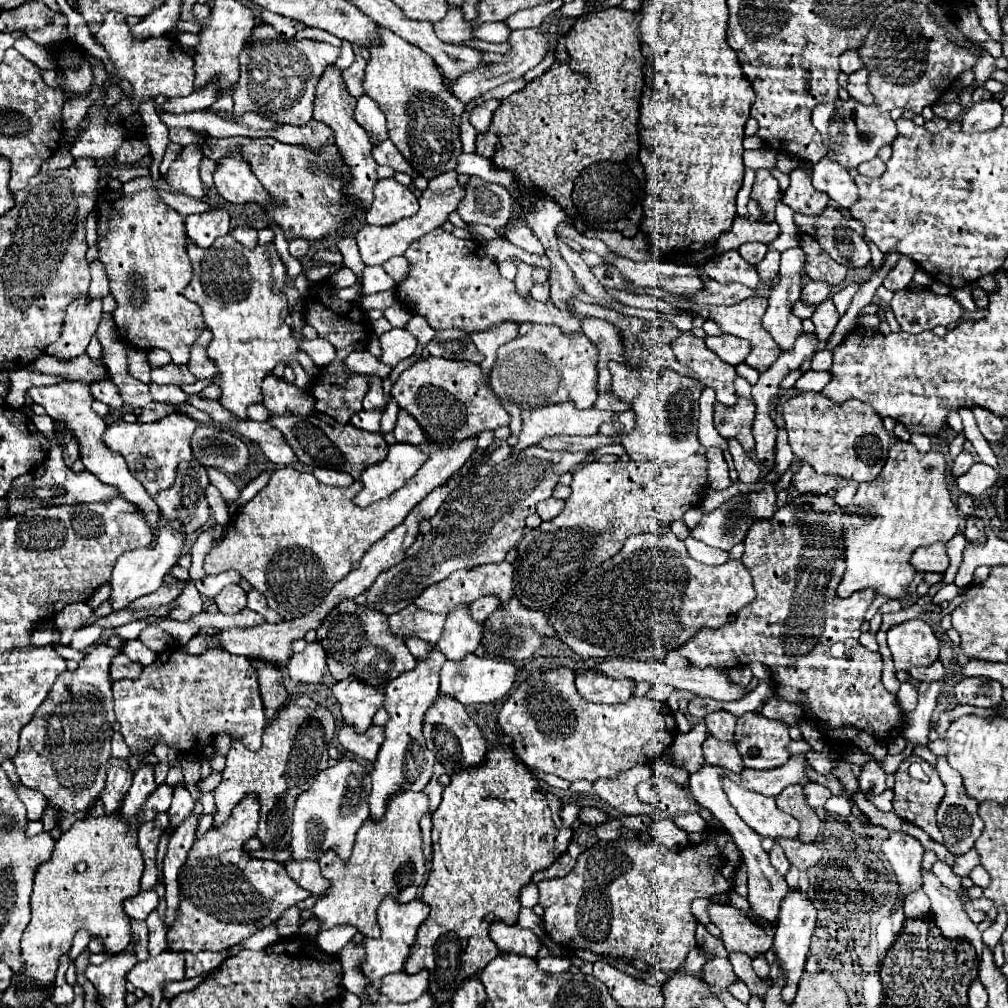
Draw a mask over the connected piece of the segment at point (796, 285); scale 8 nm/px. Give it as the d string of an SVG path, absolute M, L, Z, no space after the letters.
M789 248L781 254L781 266L779 266L779 284L773 288L771 298L769 298L769 306L767 312L763 316L763 328L771 334L771 338L777 342L781 352L791 352L795 340L799 338L801 330L801 320L797 316L793 316L791 306L799 300L799 290L803 284L803 266L805 266L805 254L801 248Z

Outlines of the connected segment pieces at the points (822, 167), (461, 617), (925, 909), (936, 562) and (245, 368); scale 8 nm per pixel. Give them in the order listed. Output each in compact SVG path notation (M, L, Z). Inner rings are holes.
M823 158L813 166L813 188L825 192L839 208L849 210L857 202L857 186L843 166L835 166L829 158Z
M463 606L455 610L455 614L447 614L443 636L439 638L435 648L443 652L447 660L461 662L467 654L475 652L475 648L479 646L481 630L483 626L471 622L471 618L467 618L467 606Z
M917 890L915 894L907 896L907 902L903 904L903 912L907 918L911 920L919 920L919 918L931 918L931 902L927 898L927 894L923 894L921 890Z
M935 542L931 546L923 546L913 554L913 566L919 572L945 572L949 568L949 556L945 552L943 542Z
M231 234L219 236L207 250L189 242L189 258L193 262L193 280L185 296L199 304L205 324L213 332L207 356L217 364L213 382L221 388L219 402L237 418L249 420L247 408L261 404L261 384L279 362L291 366L297 362L297 342L285 324L287 298L281 292L285 284L285 266L275 252L275 244L249 250Z

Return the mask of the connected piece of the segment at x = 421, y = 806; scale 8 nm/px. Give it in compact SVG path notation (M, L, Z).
M403 792L387 804L385 818L381 822L367 820L355 838L353 854L347 864L339 862L333 854L323 854L319 860L321 874L331 882L325 896L311 908L311 917L299 927L299 936L312 938L319 930L329 930L339 924L355 926L357 932L377 938L377 908L385 896L393 896L397 902L411 902L417 890L425 884L425 856L421 852L419 820L427 812L429 800L425 792Z

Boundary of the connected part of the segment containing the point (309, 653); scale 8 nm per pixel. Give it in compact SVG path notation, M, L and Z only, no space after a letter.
M319 642L307 644L305 652L293 654L287 670L289 670L289 678L295 684L317 684L317 682L321 682L321 676L327 672L325 650L319 646Z

